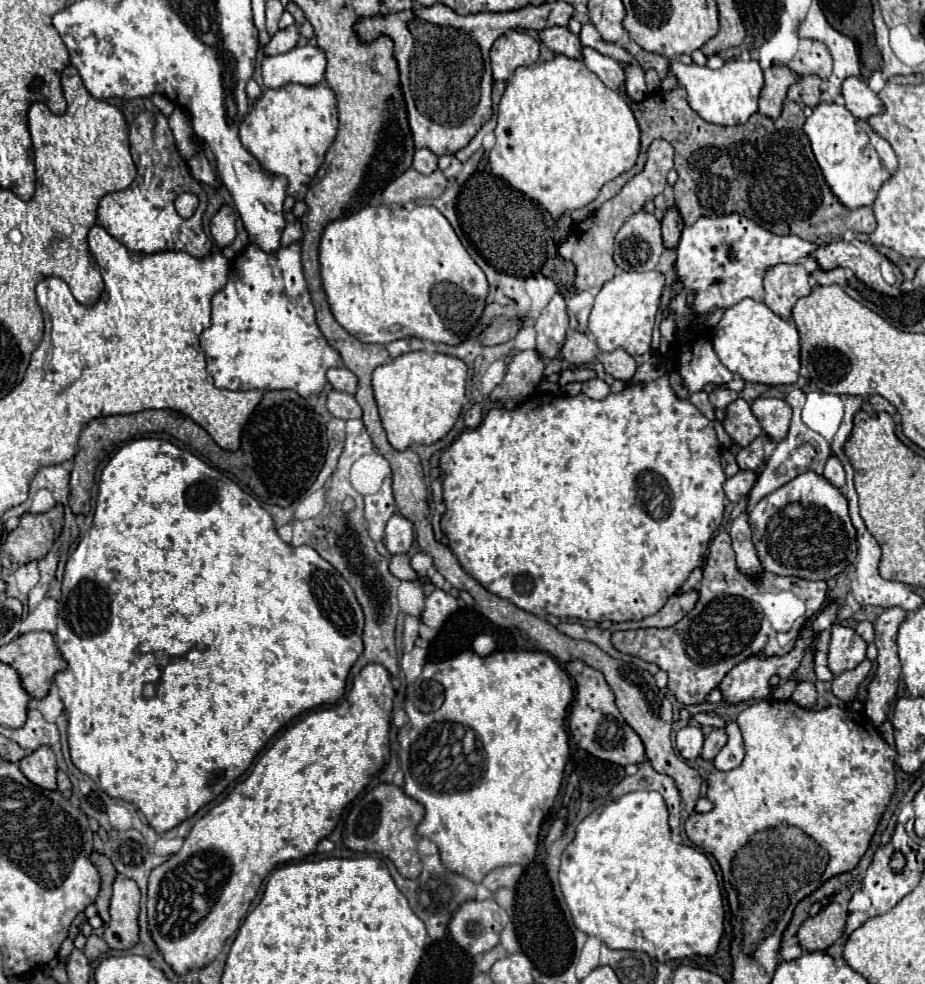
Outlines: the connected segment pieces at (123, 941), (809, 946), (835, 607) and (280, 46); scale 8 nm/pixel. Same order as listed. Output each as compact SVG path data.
M115 877L109 903L111 921L105 927L103 939L113 949L129 949L139 941L139 887L133 879Z
M829 903L815 917L801 923L797 931L799 945L805 951L829 949L843 935L845 919L847 919L847 909L843 909L837 903Z
M829 601L827 607L813 619L815 633L819 633L823 629L831 629L831 625L837 621L837 613L839 613L839 603L837 601Z
M295 25L287 27L287 29L279 29L271 41L265 45L263 55L279 55L279 53L287 53L289 49L293 49L297 45L299 39L299 31Z

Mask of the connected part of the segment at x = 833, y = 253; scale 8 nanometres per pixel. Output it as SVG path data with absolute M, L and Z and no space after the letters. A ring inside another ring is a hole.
M859 239L853 241L831 241L827 245L821 245L813 251L813 257L819 265L819 269L823 271L831 271L837 267L849 267L857 279L861 279L869 289L885 293L885 295L899 295L899 285L903 281L903 275L899 273L899 269L895 267L895 275L897 275L897 283L889 285L885 283L885 279L881 277L879 271L879 263L885 259L873 245L865 245Z

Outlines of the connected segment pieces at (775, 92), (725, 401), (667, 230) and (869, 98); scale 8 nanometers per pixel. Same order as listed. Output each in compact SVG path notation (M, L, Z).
M773 65L765 71L765 85L759 97L759 113L777 119L783 109L789 87L797 81L797 75L785 65Z
M717 389L717 391L709 393L709 401L713 403L715 409L721 409L721 411L725 411L725 407L727 407L729 403L733 403L737 397L739 397L739 395L737 395L735 391L727 391L727 389Z
M669 209L661 221L661 229L663 229L663 245L667 249L677 247L679 243L679 235L683 231L683 221L677 213L677 209Z
M847 77L843 81L843 97L845 107L857 117L857 119L869 119L871 115L883 113L883 101L877 93L869 89L869 85L857 77Z

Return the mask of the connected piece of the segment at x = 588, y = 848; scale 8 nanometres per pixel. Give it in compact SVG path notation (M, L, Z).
M635 791L635 793L627 793L615 801L611 801L603 811L597 809L593 811L589 817L585 817L581 821L581 825L577 827L577 835L573 839L573 843L563 851L561 855L561 871L559 871L559 881L561 881L561 891L565 895L567 907L573 915L575 925L579 927L579 931L593 935L597 939L601 939L609 949L629 949L629 951L643 951L647 955L651 955L653 959L657 959L659 963L669 963L669 961L677 961L677 959L685 959L685 957L693 957L693 955L705 955L705 957L713 957L717 953L719 941L723 937L725 925L725 909L723 909L723 899L721 899L721 889L719 889L719 881L717 875L713 871L713 867L709 865L709 859L705 853L687 847L687 845L679 845L671 841L671 831L668 824L668 810L663 801L663 797L657 791Z

